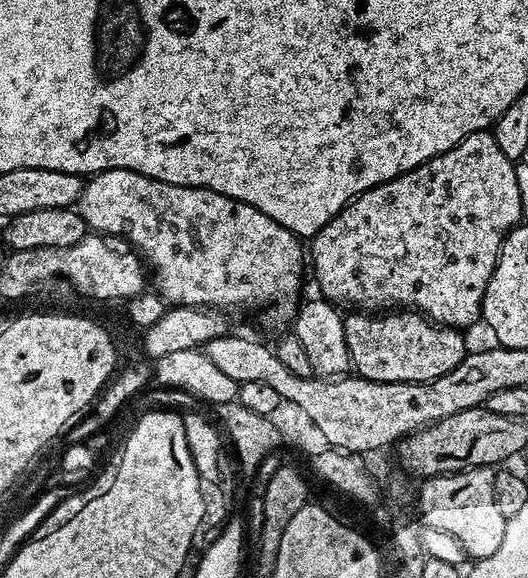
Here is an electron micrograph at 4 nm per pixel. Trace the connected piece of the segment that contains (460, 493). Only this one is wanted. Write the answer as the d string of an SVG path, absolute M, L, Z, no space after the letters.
M474 466L471 470L462 470L456 474L442 474L426 479L419 490L419 514L426 525L441 528L441 532L450 532L461 540L468 559L478 560L493 556L501 548L501 539L505 536L507 520L497 508L493 496L495 470L490 466Z

